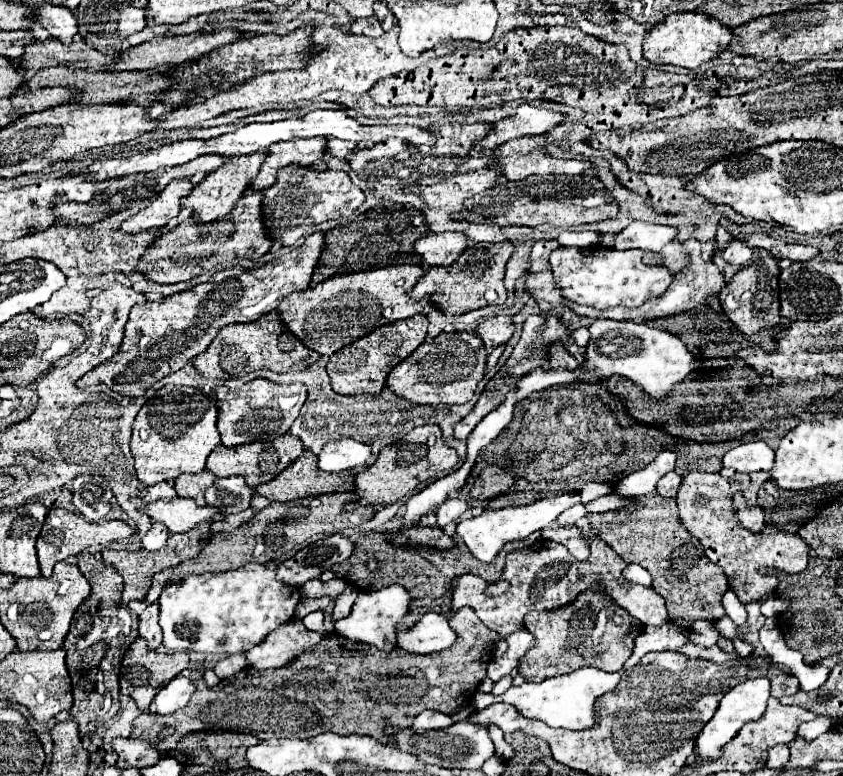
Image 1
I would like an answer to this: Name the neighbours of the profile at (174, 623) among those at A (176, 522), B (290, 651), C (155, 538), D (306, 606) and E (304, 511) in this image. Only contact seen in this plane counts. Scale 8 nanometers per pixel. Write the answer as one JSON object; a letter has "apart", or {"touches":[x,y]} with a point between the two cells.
{"A":"apart","B":{"touches":[268,635]},"C":"apart","D":{"touches":[295,607]},"E":{"touches":[207,572]}}

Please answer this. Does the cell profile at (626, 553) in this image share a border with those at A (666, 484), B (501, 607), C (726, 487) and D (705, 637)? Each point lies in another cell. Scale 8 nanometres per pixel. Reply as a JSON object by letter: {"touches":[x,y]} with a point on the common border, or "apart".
{"A":{"touches":[663,496]},"B":{"touches":[605,541]},"C":{"touches":[701,544]},"D":{"touches":[701,619]}}

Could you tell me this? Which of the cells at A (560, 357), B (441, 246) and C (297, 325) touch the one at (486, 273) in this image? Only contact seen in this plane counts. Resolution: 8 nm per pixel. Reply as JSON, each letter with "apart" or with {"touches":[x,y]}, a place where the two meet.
{"A":"apart","B":{"touches":[449,264]},"C":{"touches":[413,297]}}

